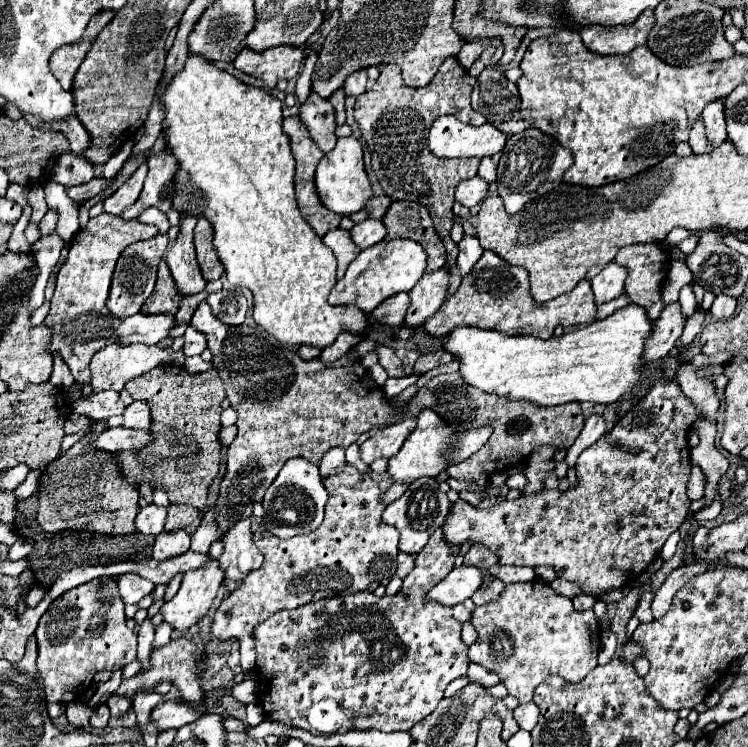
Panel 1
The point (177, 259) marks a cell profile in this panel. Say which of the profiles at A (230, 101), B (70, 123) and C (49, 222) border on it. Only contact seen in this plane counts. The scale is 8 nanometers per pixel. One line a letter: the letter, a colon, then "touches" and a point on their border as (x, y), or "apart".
A: touches (191, 214)
B: apart
C: apart

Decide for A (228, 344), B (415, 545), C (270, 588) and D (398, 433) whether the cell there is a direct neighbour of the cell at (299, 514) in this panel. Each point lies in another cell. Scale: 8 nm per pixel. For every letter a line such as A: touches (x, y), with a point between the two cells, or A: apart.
A: touches (283, 465)
B: apart
C: touches (306, 532)
D: apart

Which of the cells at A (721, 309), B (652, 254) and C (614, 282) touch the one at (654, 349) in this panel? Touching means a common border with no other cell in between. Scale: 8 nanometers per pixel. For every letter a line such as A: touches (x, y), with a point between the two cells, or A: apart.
A: apart
B: touches (659, 315)
C: apart

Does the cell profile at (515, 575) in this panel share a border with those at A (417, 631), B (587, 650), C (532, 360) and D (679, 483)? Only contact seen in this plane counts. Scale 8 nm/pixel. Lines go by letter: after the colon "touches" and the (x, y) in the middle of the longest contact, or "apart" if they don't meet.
A: apart
B: touches (520, 582)
C: apart
D: touches (516, 565)

